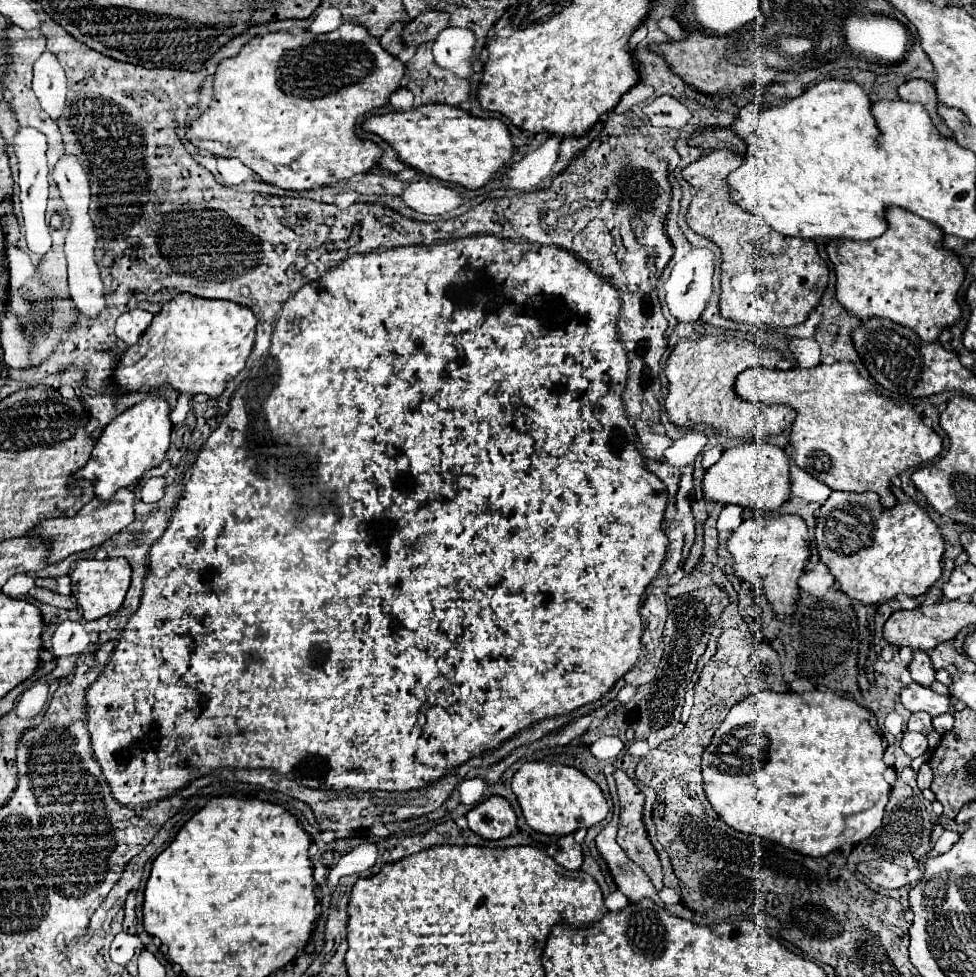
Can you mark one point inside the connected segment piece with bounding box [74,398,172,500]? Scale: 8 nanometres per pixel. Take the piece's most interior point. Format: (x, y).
(136, 442)

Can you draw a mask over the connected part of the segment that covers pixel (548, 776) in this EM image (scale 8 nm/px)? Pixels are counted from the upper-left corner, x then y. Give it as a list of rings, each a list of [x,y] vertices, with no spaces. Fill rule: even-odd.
[[[526,762],[512,778],[512,792],[518,798],[520,810],[526,818],[526,824],[548,836],[566,836],[574,834],[578,828],[590,828],[602,822],[608,814],[608,802],[586,774],[572,766],[564,764],[546,764],[546,762]]]

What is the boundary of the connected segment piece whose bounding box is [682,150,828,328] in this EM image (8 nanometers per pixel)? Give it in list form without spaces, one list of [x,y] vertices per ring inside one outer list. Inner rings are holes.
[[[716,150],[682,170],[686,182],[694,188],[686,224],[696,234],[712,240],[722,252],[720,316],[744,324],[766,324],[770,328],[802,324],[826,290],[828,266],[820,258],[814,240],[782,236],[770,230],[762,218],[730,202],[728,174],[740,164],[742,158]]]

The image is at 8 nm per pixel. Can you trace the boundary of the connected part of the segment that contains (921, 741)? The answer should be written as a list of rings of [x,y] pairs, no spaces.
[[[904,732],[902,740],[900,740],[900,748],[910,756],[910,758],[918,758],[928,750],[928,742],[924,734],[918,732]]]

